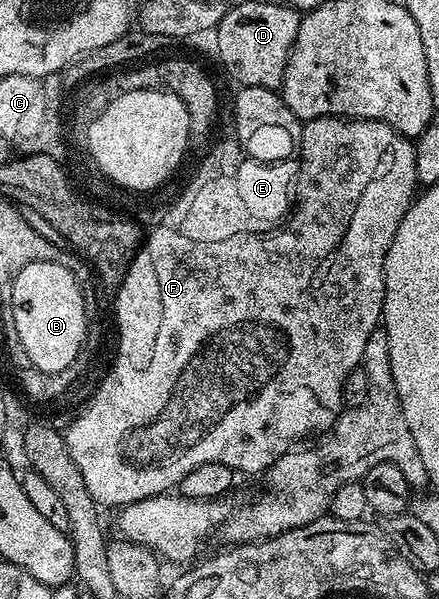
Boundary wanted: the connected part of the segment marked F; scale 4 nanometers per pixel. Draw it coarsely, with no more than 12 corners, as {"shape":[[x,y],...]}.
{"shape":[[302,124],[274,240],[149,233],[65,429],[95,503],[333,429],[419,187]]}

